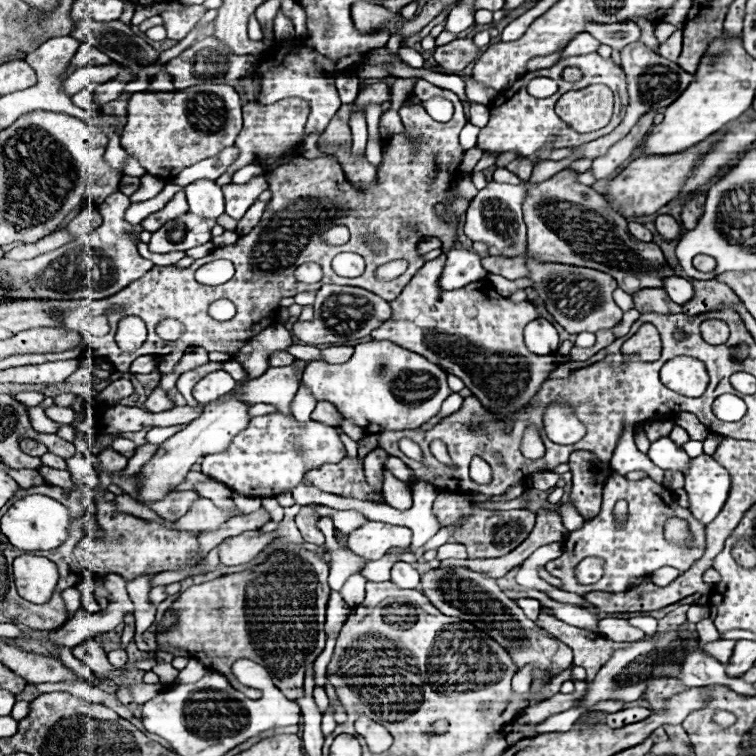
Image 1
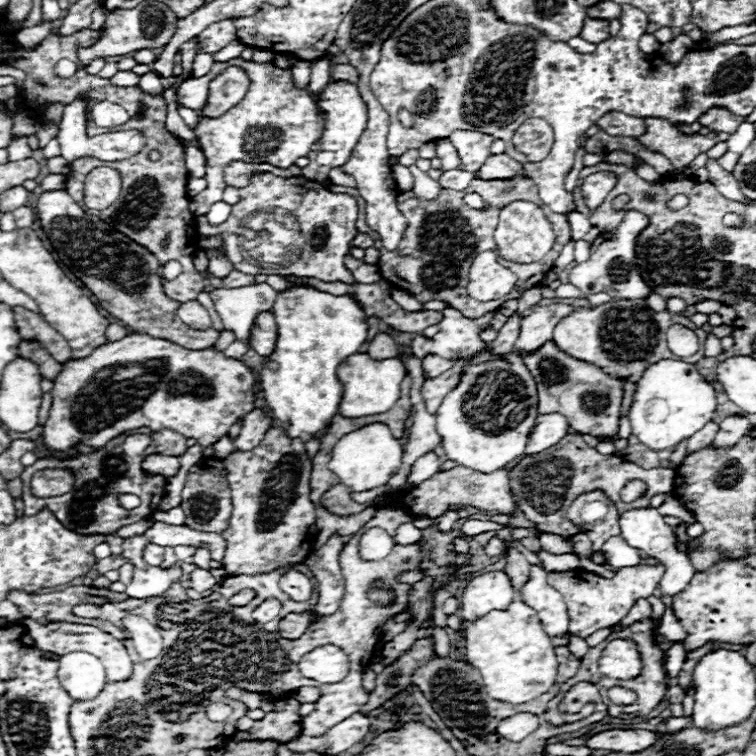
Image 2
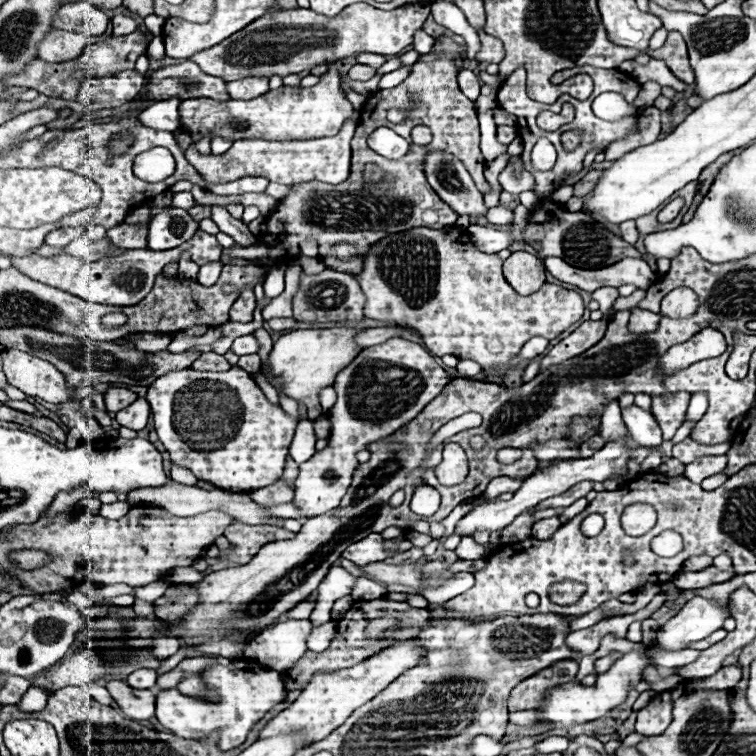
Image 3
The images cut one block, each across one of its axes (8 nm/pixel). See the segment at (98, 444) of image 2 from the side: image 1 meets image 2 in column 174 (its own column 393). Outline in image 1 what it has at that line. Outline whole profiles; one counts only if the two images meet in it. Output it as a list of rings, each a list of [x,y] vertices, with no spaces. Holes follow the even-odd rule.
[[[364,342],[354,348],[350,362],[330,366],[310,362],[304,370],[302,384],[308,386],[316,400],[332,402],[344,418],[354,420],[366,432],[414,430],[440,412],[442,402],[452,394],[446,384],[446,372],[416,352],[402,350],[392,342]]]

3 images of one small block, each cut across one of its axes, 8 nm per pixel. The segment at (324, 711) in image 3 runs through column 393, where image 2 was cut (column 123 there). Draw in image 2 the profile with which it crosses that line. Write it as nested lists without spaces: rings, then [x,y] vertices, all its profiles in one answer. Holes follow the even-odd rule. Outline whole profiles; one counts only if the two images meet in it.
[[[20,620],[22,626],[26,626],[28,634],[36,640],[36,646],[42,650],[50,650],[54,654],[68,654],[72,650],[84,650],[96,658],[102,660],[102,666],[106,668],[106,678],[108,682],[124,682],[132,676],[132,662],[130,656],[126,652],[126,648],[122,646],[122,642],[118,642],[116,638],[112,638],[108,632],[102,632],[96,626],[84,626],[84,624],[68,624],[68,622],[52,622],[48,626],[42,626],[38,622],[32,620]]]

